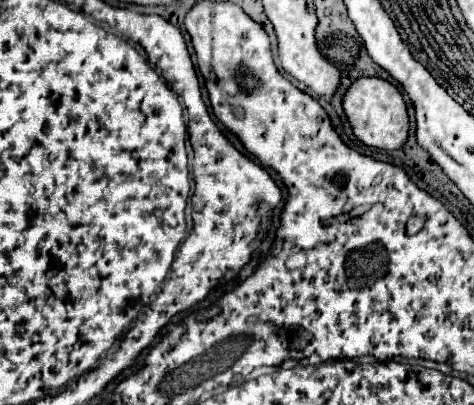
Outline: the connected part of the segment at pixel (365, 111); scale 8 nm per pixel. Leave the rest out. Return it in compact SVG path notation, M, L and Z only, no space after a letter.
M359 78L353 82L349 92L343 98L343 108L345 114L353 126L355 136L373 148L383 148L383 150L399 150L407 142L409 136L409 114L407 114L407 104L397 90L387 80L381 78Z

